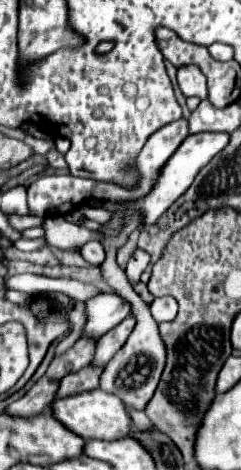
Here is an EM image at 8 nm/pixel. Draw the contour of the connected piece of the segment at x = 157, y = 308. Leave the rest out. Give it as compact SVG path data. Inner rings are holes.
M156 297L152 303L150 303L150 311L152 311L152 317L162 323L162 321L172 321L178 313L178 303L174 297Z

